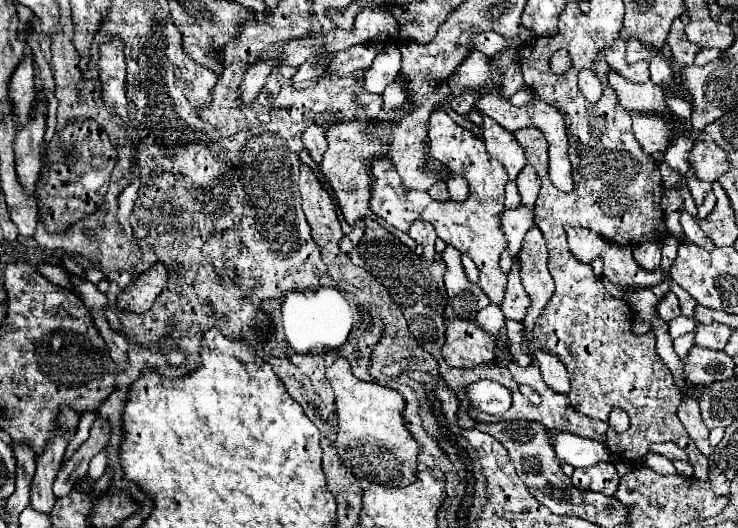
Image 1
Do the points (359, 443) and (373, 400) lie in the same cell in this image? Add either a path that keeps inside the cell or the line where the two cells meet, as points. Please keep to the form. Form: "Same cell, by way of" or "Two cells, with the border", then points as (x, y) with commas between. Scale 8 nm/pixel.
Same cell, by way of (366, 428)

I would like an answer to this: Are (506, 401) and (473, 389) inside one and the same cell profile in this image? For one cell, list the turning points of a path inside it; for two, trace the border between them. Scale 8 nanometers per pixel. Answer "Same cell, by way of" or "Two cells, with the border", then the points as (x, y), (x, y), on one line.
Same cell, by way of (506, 399)

